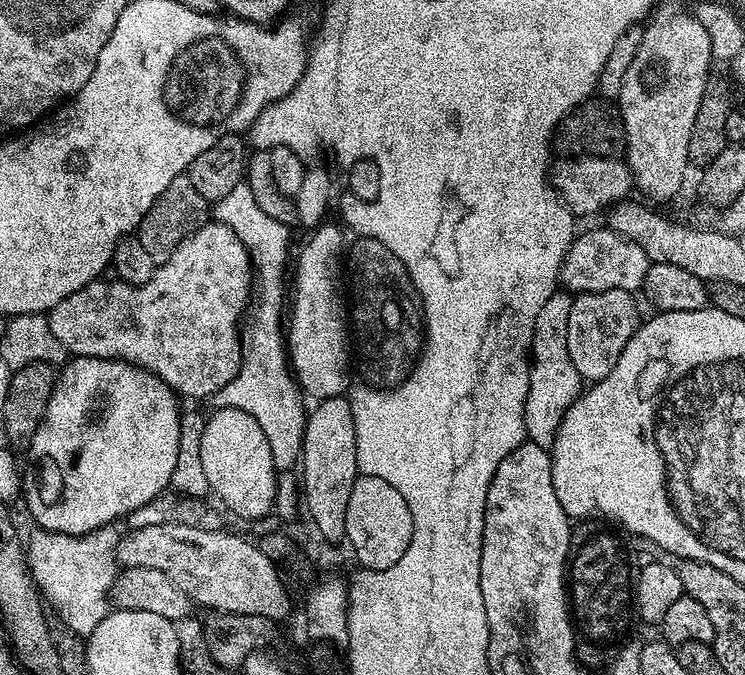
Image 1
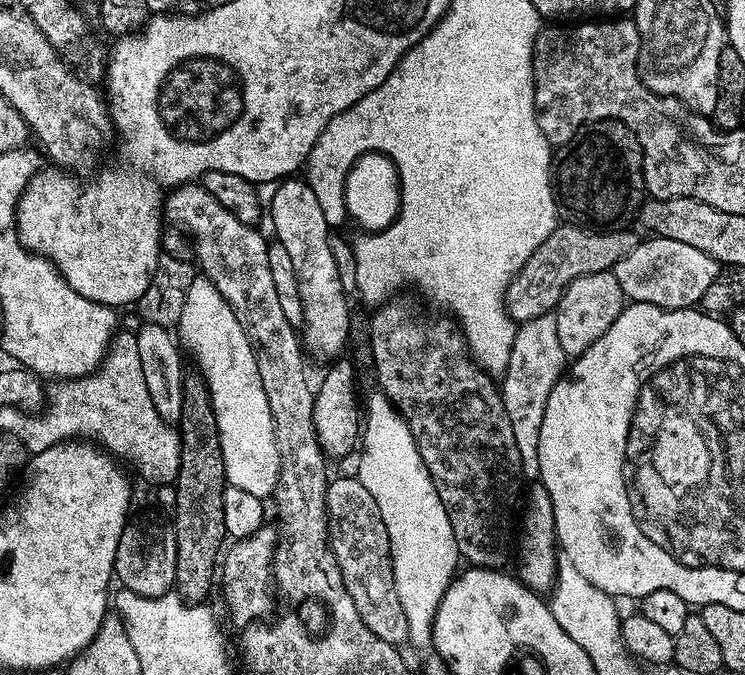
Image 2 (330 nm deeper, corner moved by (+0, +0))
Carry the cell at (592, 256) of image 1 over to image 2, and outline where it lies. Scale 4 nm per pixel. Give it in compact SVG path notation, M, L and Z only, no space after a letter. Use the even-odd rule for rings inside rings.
M652 236L648 240L641 239L616 263L614 269L618 278L618 286L622 286L625 297L637 304L653 304L659 308L690 308L699 305L700 299L710 290L710 285L720 277L721 265L716 263L710 254L702 254L698 246L686 246L686 242L674 242L674 238Z

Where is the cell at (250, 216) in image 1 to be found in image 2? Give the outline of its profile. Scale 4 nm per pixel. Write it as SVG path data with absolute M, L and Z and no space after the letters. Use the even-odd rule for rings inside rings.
M196 278L190 286L178 325L178 340L196 355L199 371L208 384L218 418L218 434L222 438L225 481L231 487L246 490L246 494L271 497L276 490L280 463L270 402L266 402L266 390L262 390L258 362L246 338L246 330L242 330L226 298L222 298L220 291L206 278Z

